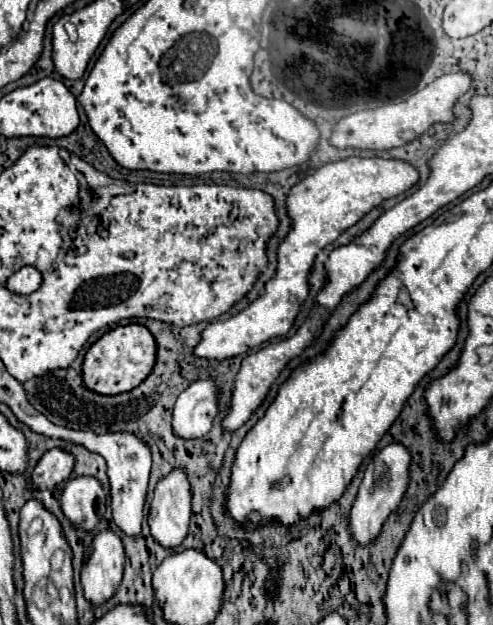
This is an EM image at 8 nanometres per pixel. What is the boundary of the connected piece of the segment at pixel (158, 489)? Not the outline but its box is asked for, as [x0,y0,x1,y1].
[149,470,191,548]

